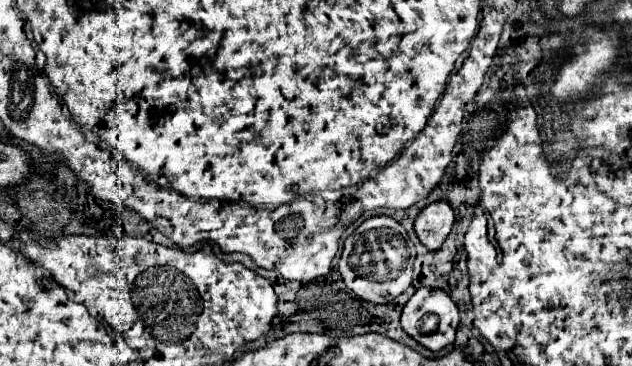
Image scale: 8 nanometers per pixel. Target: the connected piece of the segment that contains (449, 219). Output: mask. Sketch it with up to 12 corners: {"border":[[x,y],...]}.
{"border":[[446,201],[428,205],[414,231],[428,251],[438,251],[454,225]]}

